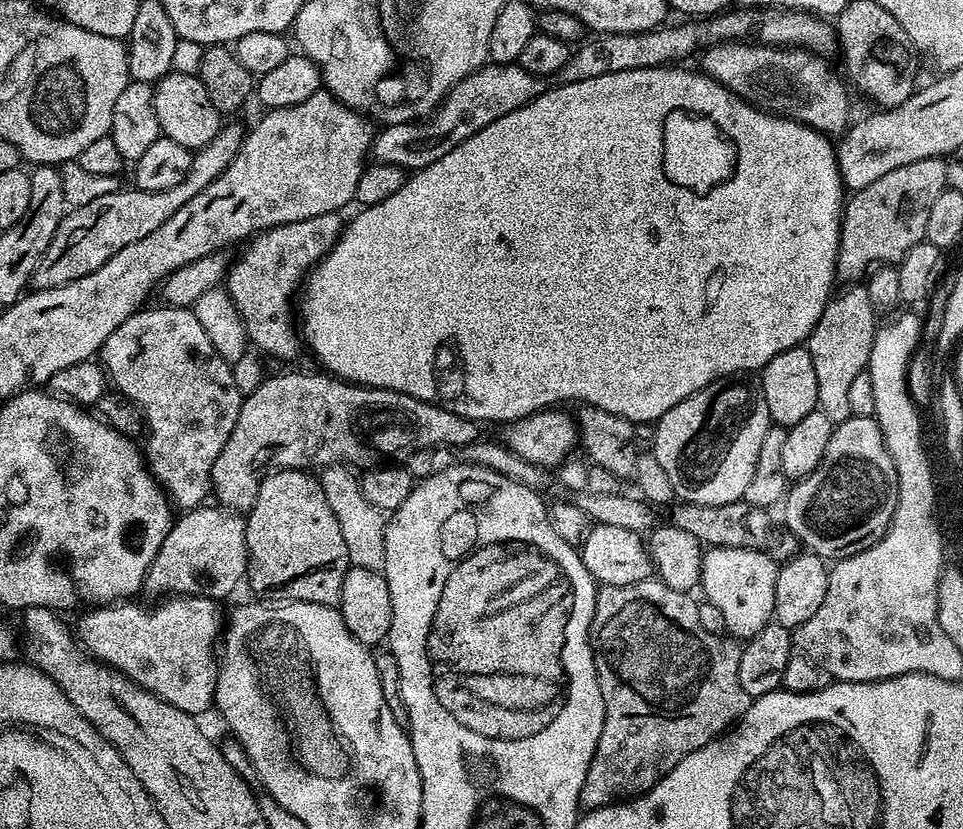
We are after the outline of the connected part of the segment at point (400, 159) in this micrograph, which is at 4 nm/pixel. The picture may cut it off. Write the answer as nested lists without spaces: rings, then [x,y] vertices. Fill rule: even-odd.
[[[487,63],[477,72],[470,73],[448,92],[448,97],[436,107],[436,111],[423,122],[410,124],[389,124],[381,127],[372,137],[370,156],[377,164],[394,164],[405,170],[415,170],[438,162],[442,154],[454,150],[458,142],[466,142],[470,134],[478,134],[482,126],[498,122],[502,114],[526,106],[546,90],[543,76],[535,76],[522,70],[519,63]]]

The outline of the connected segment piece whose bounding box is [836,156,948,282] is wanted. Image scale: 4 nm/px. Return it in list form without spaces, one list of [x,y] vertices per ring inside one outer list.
[[[941,157],[922,158],[918,162],[910,162],[910,166],[898,166],[898,170],[890,170],[878,178],[878,182],[870,182],[862,190],[852,192],[847,197],[842,219],[840,221],[840,253],[836,259],[836,279],[843,282],[856,282],[873,266],[882,264],[899,265],[900,259],[915,244],[925,239],[926,218],[930,218],[930,206],[934,206],[934,198],[942,194],[947,185],[946,163]]]

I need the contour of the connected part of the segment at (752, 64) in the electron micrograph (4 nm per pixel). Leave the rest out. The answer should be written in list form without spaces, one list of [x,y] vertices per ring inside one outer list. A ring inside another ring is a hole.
[[[729,42],[703,49],[699,60],[699,67],[705,76],[713,76],[747,104],[763,112],[797,120],[799,124],[808,124],[825,134],[840,134],[849,127],[849,89],[845,81],[840,81],[824,65],[821,57],[803,48],[773,48],[771,44],[759,42]]]

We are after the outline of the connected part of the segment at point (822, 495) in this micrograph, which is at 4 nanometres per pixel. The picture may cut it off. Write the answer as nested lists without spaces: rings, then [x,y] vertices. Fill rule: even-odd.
[[[853,415],[846,422],[833,427],[826,454],[822,454],[822,462],[818,462],[816,469],[789,487],[782,501],[782,524],[793,532],[807,551],[828,558],[843,558],[858,554],[882,539],[890,526],[897,502],[898,474],[878,422],[870,416]]]

